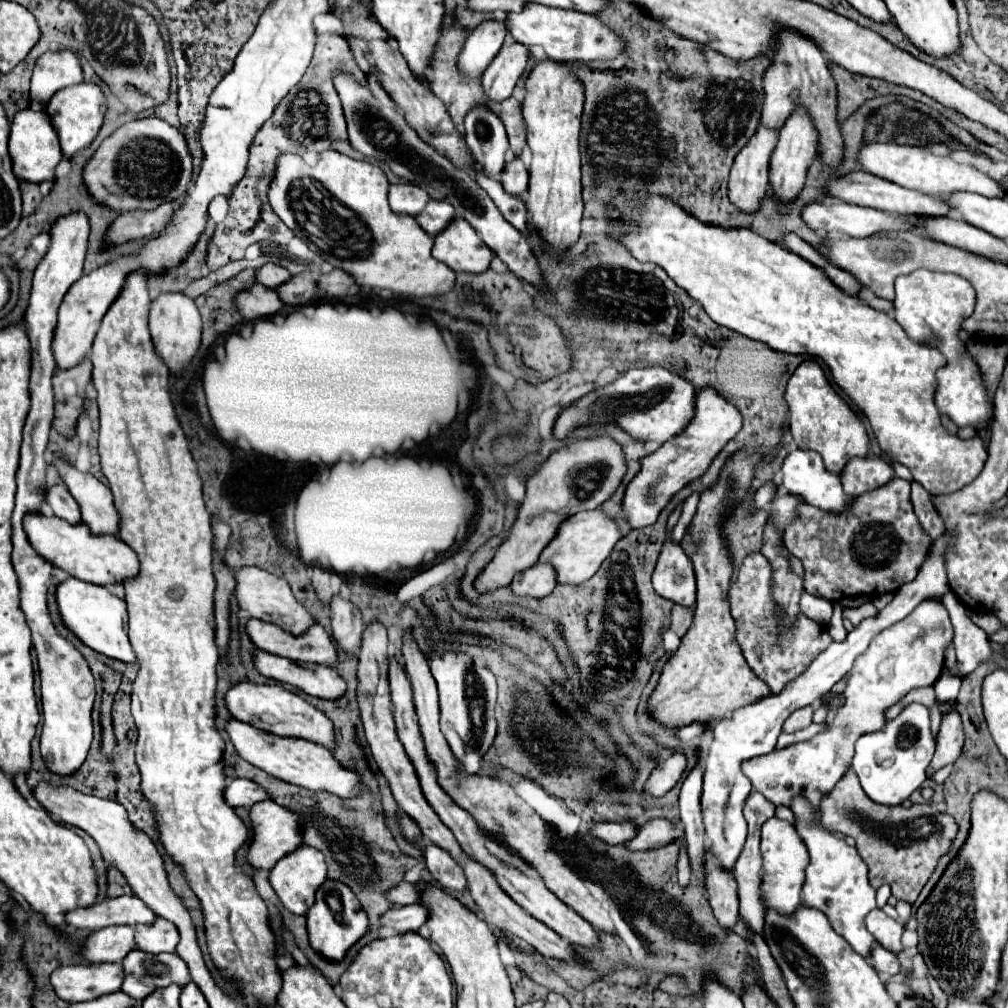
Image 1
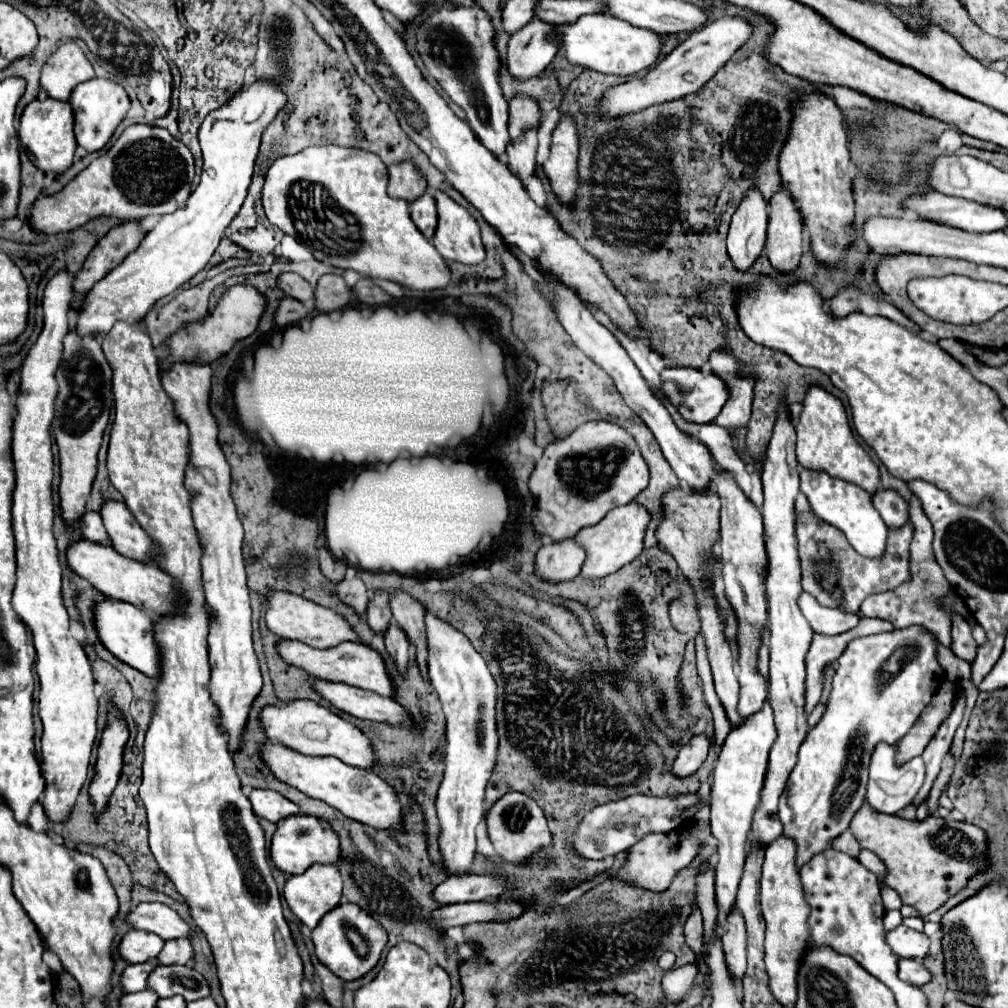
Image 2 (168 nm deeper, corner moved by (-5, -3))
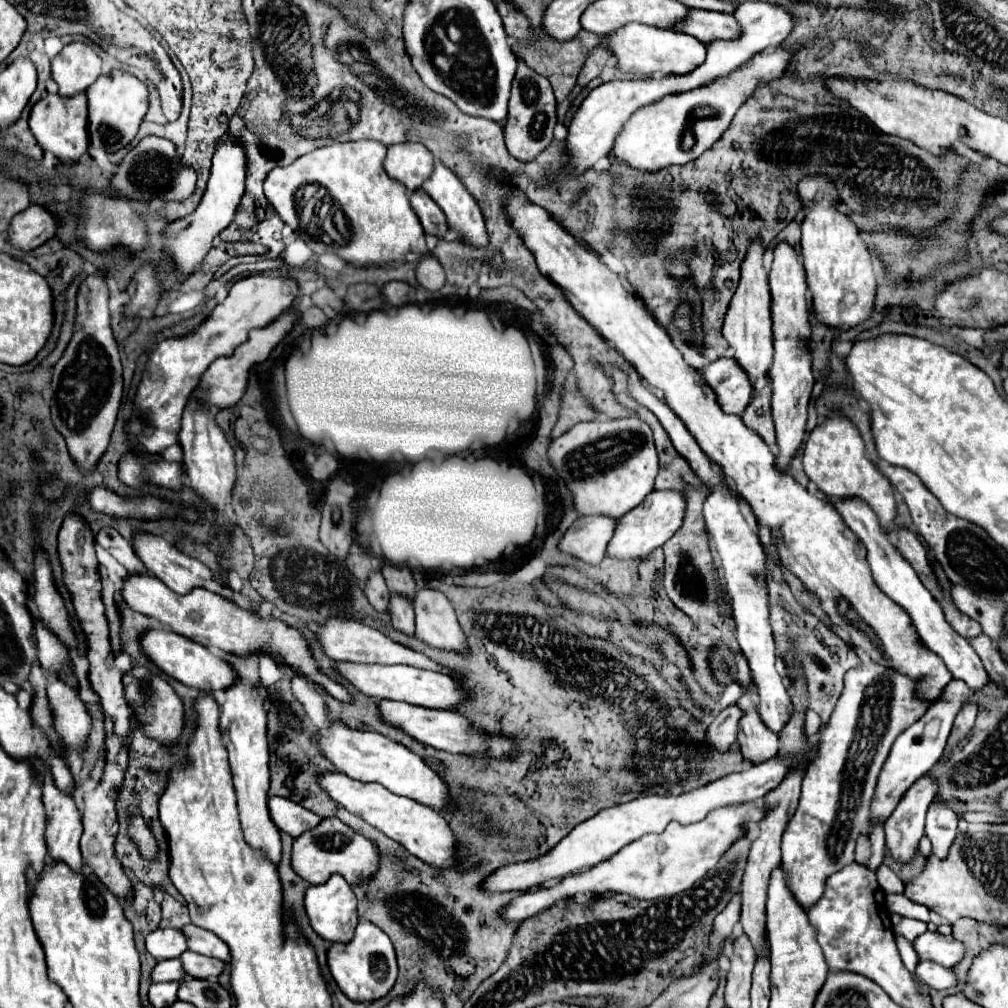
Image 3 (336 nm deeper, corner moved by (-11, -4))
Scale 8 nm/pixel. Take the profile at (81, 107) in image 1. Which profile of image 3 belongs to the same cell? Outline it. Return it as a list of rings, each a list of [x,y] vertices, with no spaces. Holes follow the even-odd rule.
[[[121,69],[101,73],[99,79],[87,89],[87,99],[89,99],[91,147],[99,147],[109,153],[127,147],[135,139],[135,135],[139,133],[139,125],[143,123],[143,117],[149,109],[147,85],[141,79],[137,79],[133,73]]]

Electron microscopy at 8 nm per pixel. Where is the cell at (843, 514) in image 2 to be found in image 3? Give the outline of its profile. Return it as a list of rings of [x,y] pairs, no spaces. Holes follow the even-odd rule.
[[[829,499],[835,509],[843,515],[843,519],[847,521],[847,527],[851,527],[851,531],[863,541],[863,545],[867,547],[867,561],[871,565],[871,571],[873,571],[873,577],[875,577],[875,583],[881,587],[881,591],[891,597],[893,601],[897,601],[911,617],[913,625],[917,627],[919,631],[919,637],[921,641],[931,649],[935,651],[947,665],[947,669],[953,673],[955,679],[961,679],[965,681],[971,689],[975,691],[981,691],[987,683],[991,683],[991,677],[987,675],[979,655],[975,653],[975,649],[963,639],[959,637],[951,625],[947,625],[947,619],[943,617],[943,611],[939,609],[939,605],[935,605],[931,593],[927,593],[927,589],[923,587],[923,583],[919,581],[917,573],[913,571],[913,567],[901,557],[901,553],[889,543],[889,537],[887,533],[883,533],[879,529],[879,521],[875,517],[875,513],[871,511],[871,507],[867,507],[863,501],[855,501],[855,499],[847,499],[847,501],[833,501]]]

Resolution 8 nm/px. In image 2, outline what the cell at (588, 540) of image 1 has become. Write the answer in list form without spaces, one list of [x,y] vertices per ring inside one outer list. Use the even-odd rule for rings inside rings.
[[[629,502],[625,506],[617,506],[613,510],[607,512],[607,516],[597,522],[595,526],[587,526],[581,528],[581,532],[577,532],[575,542],[581,544],[581,548],[585,548],[585,562],[581,566],[579,576],[583,578],[605,578],[613,572],[617,572],[619,568],[623,568],[625,564],[629,564],[633,558],[637,558],[643,550],[643,536],[645,536],[645,528],[649,524],[649,514],[643,506]]]

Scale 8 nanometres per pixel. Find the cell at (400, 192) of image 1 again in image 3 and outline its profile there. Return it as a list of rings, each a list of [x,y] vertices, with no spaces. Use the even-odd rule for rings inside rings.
[[[419,143],[389,145],[383,169],[389,177],[401,181],[409,191],[415,191],[431,175],[433,155],[427,151],[425,145]]]

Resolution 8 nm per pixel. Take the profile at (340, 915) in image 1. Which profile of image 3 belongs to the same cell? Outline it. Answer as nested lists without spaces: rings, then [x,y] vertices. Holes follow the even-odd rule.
[[[359,919],[355,937],[351,943],[347,945],[335,943],[327,951],[327,961],[339,989],[347,997],[351,997],[351,1001],[371,1003],[371,1001],[383,999],[393,989],[397,979],[397,959],[395,959],[395,949],[391,945],[391,939],[367,919]]]

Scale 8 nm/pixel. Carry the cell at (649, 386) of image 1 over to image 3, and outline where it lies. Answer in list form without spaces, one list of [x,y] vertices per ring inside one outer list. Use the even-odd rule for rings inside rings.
[[[721,357],[701,369],[709,387],[717,393],[725,413],[743,413],[753,397],[749,375],[741,369],[735,357]]]

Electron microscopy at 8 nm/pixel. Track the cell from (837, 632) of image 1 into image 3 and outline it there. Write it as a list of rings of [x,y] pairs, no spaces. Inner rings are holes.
[[[875,661],[861,663],[845,675],[845,689],[829,725],[819,735],[817,755],[803,777],[799,807],[783,835],[787,887],[805,911],[823,897],[827,877],[855,861],[855,841],[867,821],[877,775],[887,753],[895,737],[919,721],[929,707],[927,701],[915,697],[915,687],[917,681]]]

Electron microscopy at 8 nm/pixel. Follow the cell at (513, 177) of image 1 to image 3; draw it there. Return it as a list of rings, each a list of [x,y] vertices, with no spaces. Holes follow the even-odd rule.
[[[517,59],[517,73],[513,79],[511,99],[509,99],[509,115],[503,127],[505,145],[509,153],[519,161],[535,159],[551,143],[555,123],[557,115],[555,115],[555,97],[551,91],[551,83],[543,75],[537,75],[531,67],[527,67],[525,61]]]

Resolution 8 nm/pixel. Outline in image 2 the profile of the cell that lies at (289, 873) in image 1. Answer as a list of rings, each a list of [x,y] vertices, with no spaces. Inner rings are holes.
[[[313,864],[303,874],[289,876],[283,896],[291,912],[309,928],[315,928],[325,912],[341,900],[343,880],[333,864]]]

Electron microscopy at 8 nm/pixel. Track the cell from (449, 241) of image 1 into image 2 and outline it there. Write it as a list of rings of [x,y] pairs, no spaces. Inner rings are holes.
[[[437,192],[435,200],[439,226],[433,238],[433,246],[437,248],[437,252],[445,260],[469,266],[481,264],[481,260],[485,260],[485,248],[481,242],[477,220],[443,192]]]

